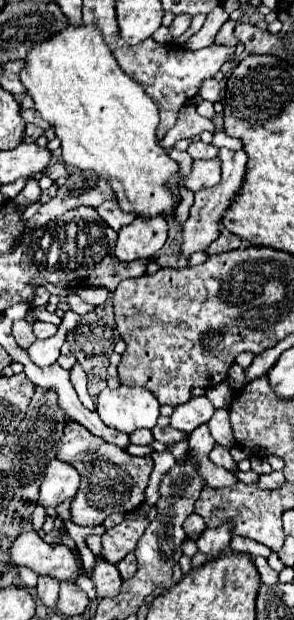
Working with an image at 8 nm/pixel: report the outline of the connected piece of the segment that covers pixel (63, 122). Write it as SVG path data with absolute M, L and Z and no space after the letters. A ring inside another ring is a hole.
M73 23L65 25L57 35L35 43L29 49L25 67L17 75L27 87L35 109L55 129L61 141L61 157L67 165L77 169L91 169L107 179L117 193L117 201L123 211L135 211L139 217L155 217L173 209L175 197L163 183L179 171L179 165L157 143L155 129L159 125L159 109L143 91L143 87L139 87L139 83L119 71L119 65L115 63L111 49L105 45L99 27Z

